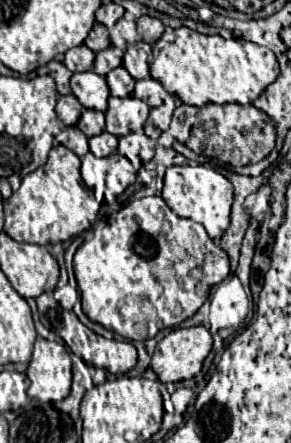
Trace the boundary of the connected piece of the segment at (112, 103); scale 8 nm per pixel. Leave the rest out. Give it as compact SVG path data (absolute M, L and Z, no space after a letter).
M133 96L109 98L109 108L105 112L105 130L113 136L125 136L129 132L143 132L145 120L149 116L149 106Z

